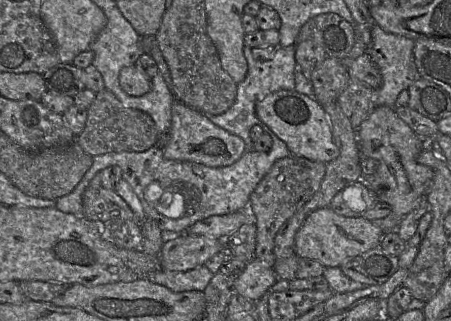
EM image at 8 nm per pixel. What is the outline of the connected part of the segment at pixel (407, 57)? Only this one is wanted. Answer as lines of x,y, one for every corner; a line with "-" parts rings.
374,24
371,30
371,42
369,53
382,75
382,85
379,89
373,90
373,101
375,105
385,105
395,108
399,94
420,78
414,61
414,40
389,33
383,30
378,24

